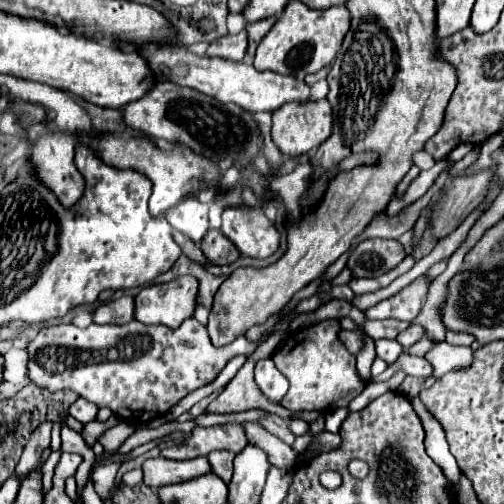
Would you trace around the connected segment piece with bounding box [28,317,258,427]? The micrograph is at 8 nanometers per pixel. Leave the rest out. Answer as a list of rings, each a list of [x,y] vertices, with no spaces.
[[[192,317],[186,319],[178,329],[168,329],[166,325],[142,325],[138,321],[130,321],[126,325],[90,323],[84,329],[70,323],[46,327],[28,343],[28,377],[34,385],[40,385],[48,391],[70,389],[98,407],[110,407],[120,421],[140,427],[156,417],[166,415],[172,405],[176,405],[194,389],[212,383],[232,357],[242,353],[250,355],[256,347],[258,345],[246,337],[238,337],[228,347],[212,347],[206,327],[196,323]]]

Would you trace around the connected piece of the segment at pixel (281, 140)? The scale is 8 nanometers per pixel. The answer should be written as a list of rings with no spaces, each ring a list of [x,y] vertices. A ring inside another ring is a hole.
[[[326,99],[320,101],[304,101],[304,103],[284,103],[280,109],[272,113],[272,141],[276,147],[292,157],[316,151],[332,133],[332,113],[330,103]]]

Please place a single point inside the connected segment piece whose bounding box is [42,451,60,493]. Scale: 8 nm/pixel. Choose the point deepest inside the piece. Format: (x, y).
(48, 468)

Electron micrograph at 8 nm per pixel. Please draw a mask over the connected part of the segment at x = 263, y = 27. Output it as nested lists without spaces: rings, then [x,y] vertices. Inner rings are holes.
[[[268,17],[268,19],[262,19],[262,21],[254,21],[254,23],[248,23],[246,27],[246,33],[248,33],[248,55],[246,59],[252,59],[254,57],[254,51],[258,47],[258,43],[262,41],[262,37],[272,29],[272,25],[276,23],[276,17]]]

